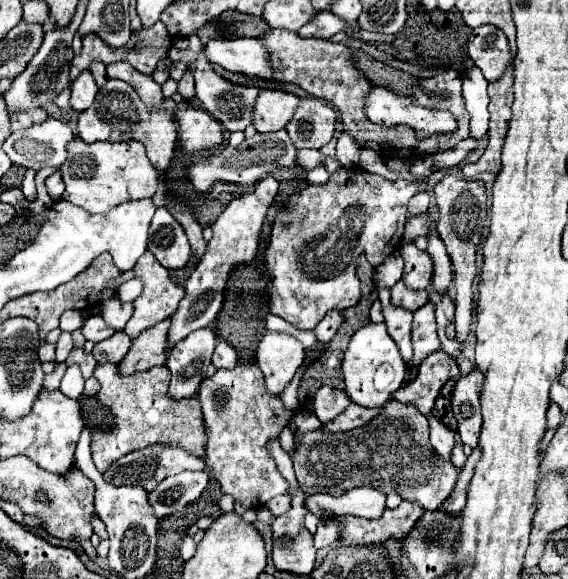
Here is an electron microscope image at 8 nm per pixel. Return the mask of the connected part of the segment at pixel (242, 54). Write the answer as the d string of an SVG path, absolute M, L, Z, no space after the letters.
M257 38L211 40L205 46L207 62L219 64L229 72L239 72L257 78L271 78L267 50Z

